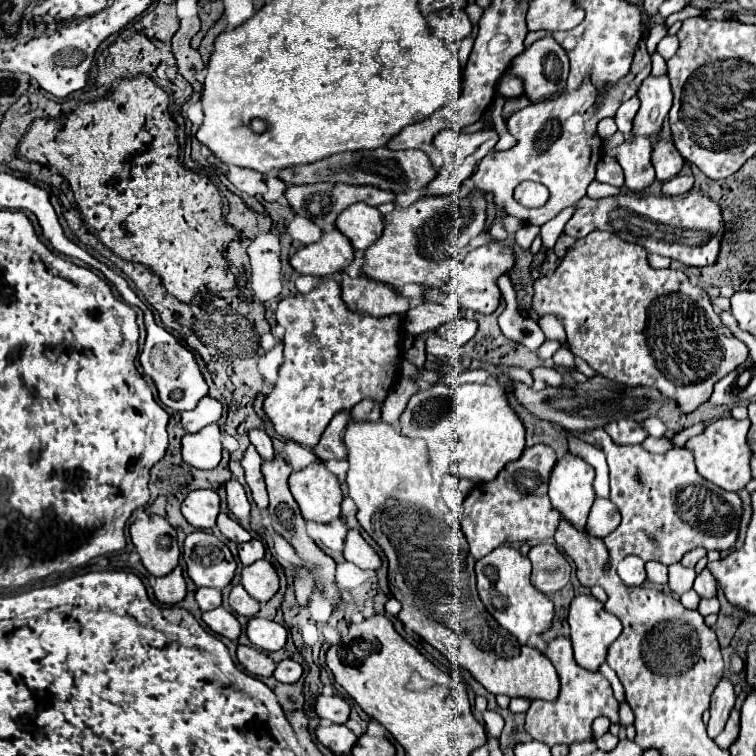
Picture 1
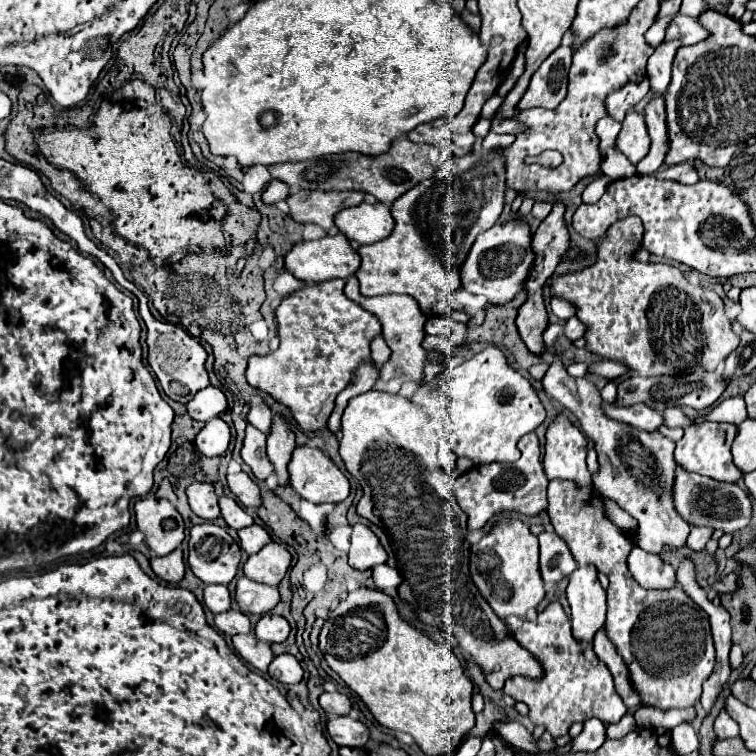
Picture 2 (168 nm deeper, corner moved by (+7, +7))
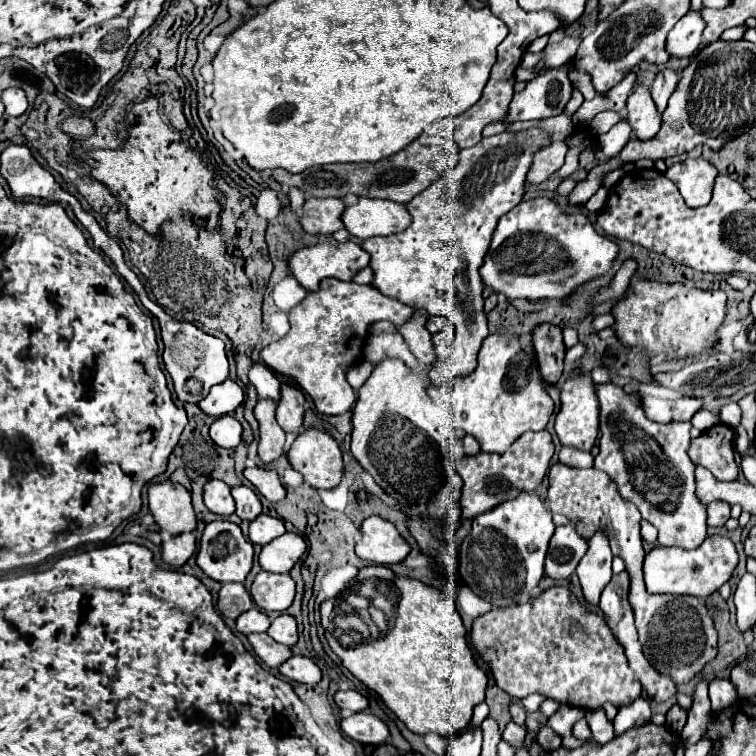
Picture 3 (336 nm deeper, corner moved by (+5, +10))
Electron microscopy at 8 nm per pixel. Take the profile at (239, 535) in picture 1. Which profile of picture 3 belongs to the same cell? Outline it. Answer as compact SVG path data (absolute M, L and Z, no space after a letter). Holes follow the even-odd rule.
M235 486L231 488L231 496L235 500L235 514L241 520L255 520L261 514L261 502L253 488L249 486Z

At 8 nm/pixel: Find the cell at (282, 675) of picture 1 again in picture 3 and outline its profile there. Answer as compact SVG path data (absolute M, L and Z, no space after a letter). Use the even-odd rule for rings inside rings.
M291 656L277 668L285 678L299 684L317 684L321 680L321 670L315 662L305 656Z

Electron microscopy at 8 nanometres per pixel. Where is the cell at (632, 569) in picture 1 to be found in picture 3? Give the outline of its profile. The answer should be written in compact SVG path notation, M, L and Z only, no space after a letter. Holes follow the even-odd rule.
M709 536L695 550L683 548L663 548L655 546L645 554L643 574L649 594L691 594L697 598L707 598L711 592L719 590L737 566L737 550L729 538Z

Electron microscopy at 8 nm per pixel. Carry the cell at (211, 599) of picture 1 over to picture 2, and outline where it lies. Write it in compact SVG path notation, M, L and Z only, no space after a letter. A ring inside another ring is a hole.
M207 585L205 587L205 605L217 615L231 609L231 593L227 585Z

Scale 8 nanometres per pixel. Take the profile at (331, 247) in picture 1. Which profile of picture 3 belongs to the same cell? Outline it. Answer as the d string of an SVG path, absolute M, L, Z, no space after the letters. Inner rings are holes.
M329 238L327 242L319 242L313 246L303 246L297 252L293 252L293 256L289 258L289 270L291 274L299 280L299 284L313 292L319 288L319 282L323 278L337 278L337 280L351 280L359 270L363 270L369 264L369 254L357 246L355 242L337 242L333 238Z

